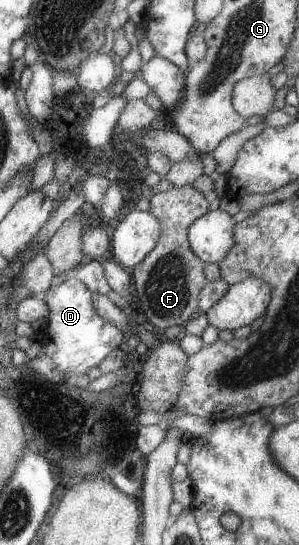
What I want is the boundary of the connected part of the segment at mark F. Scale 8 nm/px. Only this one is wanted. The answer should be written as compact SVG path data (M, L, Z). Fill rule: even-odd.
M191 184L154 193L149 199L148 213L159 221L160 235L150 253L129 272L147 322L162 331L171 326L181 328L200 313L196 301L200 289L206 285L205 263L191 251L187 231L198 217L208 211L207 204L202 193Z

